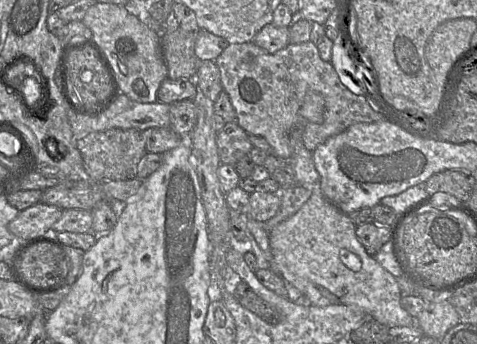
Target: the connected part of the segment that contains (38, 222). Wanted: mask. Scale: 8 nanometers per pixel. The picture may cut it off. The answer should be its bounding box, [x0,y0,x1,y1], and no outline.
[8,203,63,241]

